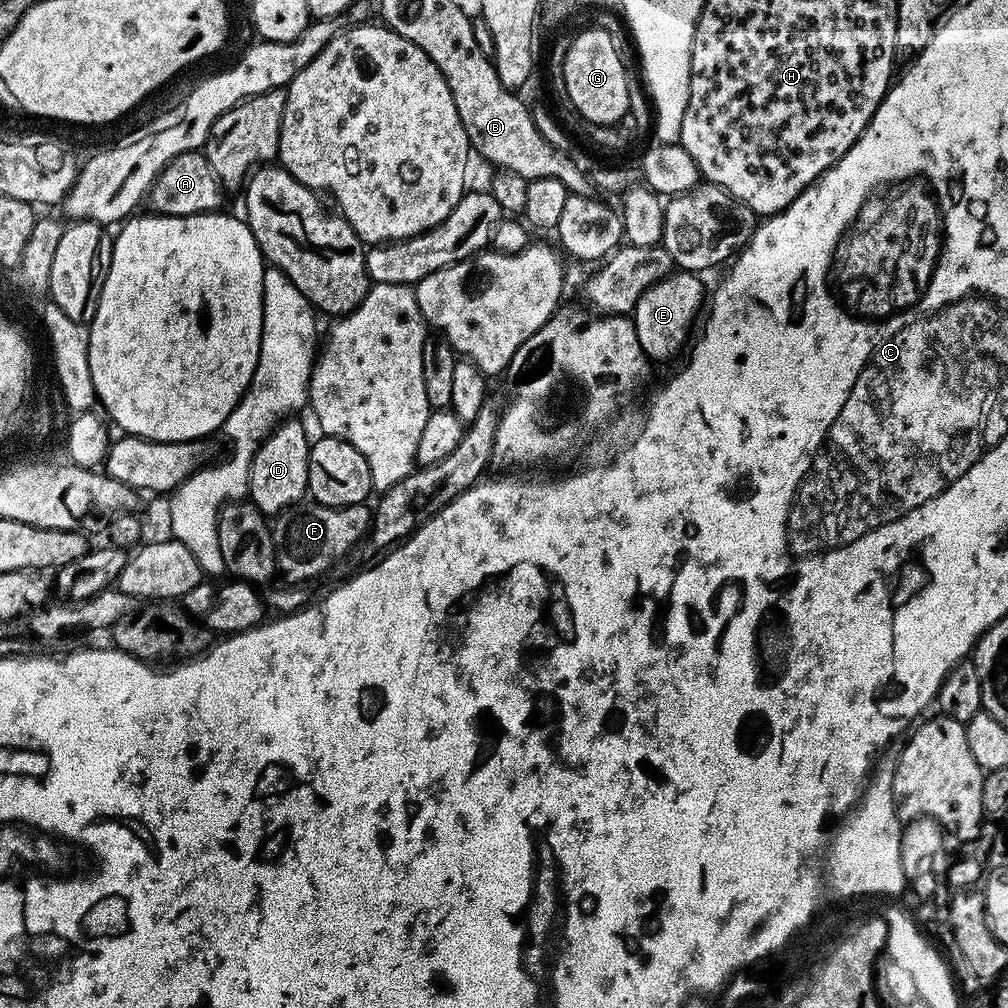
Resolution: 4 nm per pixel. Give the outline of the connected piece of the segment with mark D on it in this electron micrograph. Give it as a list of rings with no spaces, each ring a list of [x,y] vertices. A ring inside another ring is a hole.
[[[288,418],[259,441],[252,454],[248,496],[265,517],[272,518],[301,503],[308,496],[308,450],[310,436],[296,418]]]

